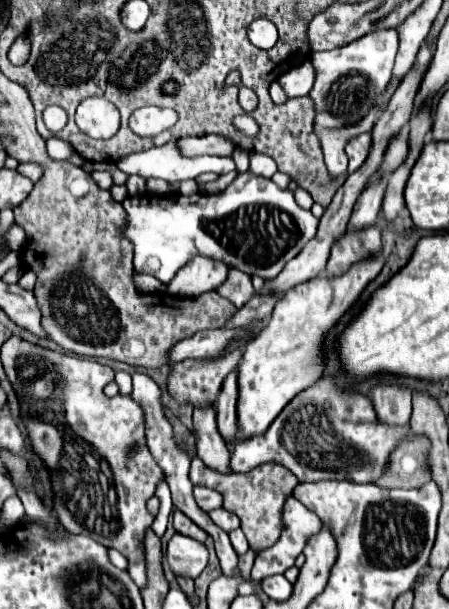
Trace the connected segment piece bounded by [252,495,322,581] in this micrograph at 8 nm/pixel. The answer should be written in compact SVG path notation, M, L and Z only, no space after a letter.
M290 495L284 503L282 514L284 529L276 545L268 547L268 551L260 551L254 567L252 579L262 581L268 575L284 573L296 561L296 557L304 551L308 539L322 529L322 521L316 513L308 511L296 497Z

